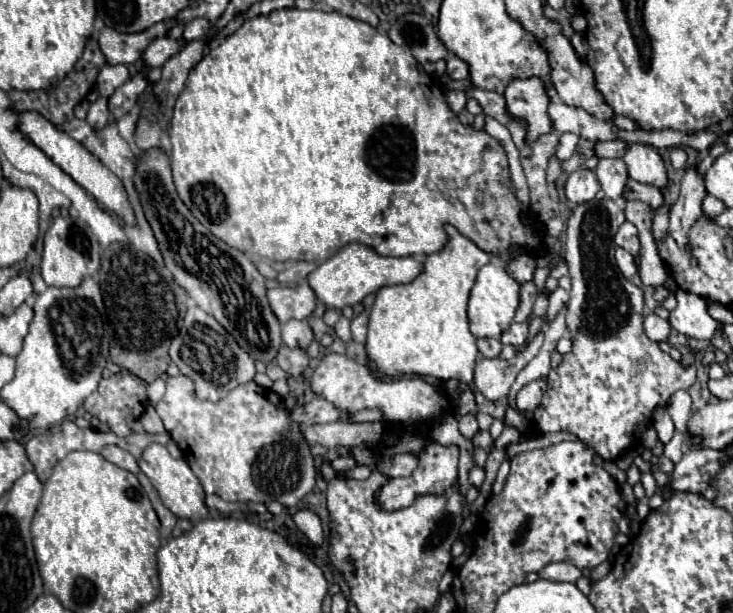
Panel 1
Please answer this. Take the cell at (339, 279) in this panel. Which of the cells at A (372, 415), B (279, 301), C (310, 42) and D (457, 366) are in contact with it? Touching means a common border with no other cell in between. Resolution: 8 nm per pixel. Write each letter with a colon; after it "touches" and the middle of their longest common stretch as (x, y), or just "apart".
A: apart
B: touches (313, 291)
C: touches (372, 248)
D: touches (403, 283)

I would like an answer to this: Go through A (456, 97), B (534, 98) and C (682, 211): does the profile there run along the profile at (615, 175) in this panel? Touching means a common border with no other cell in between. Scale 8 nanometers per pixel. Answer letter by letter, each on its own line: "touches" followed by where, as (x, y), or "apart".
A: apart
B: apart
C: apart

